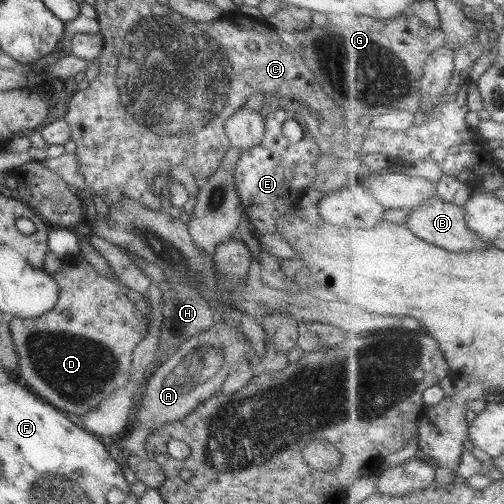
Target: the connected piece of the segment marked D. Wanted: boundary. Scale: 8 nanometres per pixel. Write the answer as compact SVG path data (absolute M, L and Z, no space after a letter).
M77 257L76 259L66 259L60 262L64 262L64 269L61 269L55 276L56 283L60 288L60 295L58 297L58 302L52 310L40 314L38 318L18 318L18 316L9 317L7 319L9 328L11 330L14 351L17 355L17 365L18 370L20 370L21 381L26 382L26 386L30 388L33 392L38 394L42 399L48 401L50 404L54 405L56 408L62 409L72 418L81 418L84 414L88 414L92 410L98 408L98 404L108 396L112 394L114 390L118 388L124 388L128 384L128 378L130 378L130 370L132 369L132 350L134 350L142 339L148 333L149 321L145 318L144 314L139 310L138 306L126 295L127 287L120 282L120 280L113 281L108 279L106 276L100 275L96 268L84 260Z

